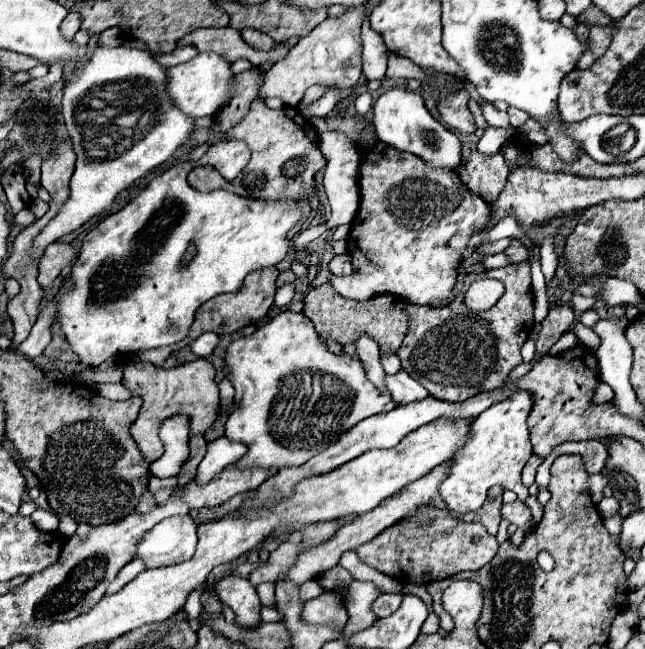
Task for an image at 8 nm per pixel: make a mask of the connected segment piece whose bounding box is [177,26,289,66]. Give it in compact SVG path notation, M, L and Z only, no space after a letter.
M229 26L225 28L197 28L191 34L187 34L185 38L179 40L177 46L187 46L187 44L195 44L195 48L199 52L215 52L221 58L227 58L227 62L235 62L235 60L249 60L253 66L259 66L263 62L277 62L279 58L283 58L289 48L285 44L277 44L273 50L269 52L261 52L255 50L251 46L247 46L247 42L243 42L241 34Z

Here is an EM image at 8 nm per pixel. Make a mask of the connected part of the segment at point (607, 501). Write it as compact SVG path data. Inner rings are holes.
M603 498L599 504L597 504L597 510L603 514L603 516L615 516L619 514L619 502L615 498Z

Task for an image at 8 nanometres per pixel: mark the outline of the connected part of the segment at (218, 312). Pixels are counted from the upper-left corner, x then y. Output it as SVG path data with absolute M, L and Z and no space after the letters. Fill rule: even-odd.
M265 268L265 270L257 270L257 272L251 272L241 290L235 292L235 294L219 294L215 298L211 298L209 302L205 302L197 314L195 314L195 322L187 334L187 338L179 344L173 344L173 346L165 346L165 348L155 348L155 350L145 350L145 352L139 352L133 356L133 360L141 360L141 362L151 362L153 366L163 366L163 362L171 356L171 352L195 342L203 332L215 332L215 334L233 334L237 332L239 328L243 326L249 326L261 318L265 318L265 314L269 312L269 308L273 306L273 298L275 298L275 290L277 290L277 276L279 276L279 270L277 268Z

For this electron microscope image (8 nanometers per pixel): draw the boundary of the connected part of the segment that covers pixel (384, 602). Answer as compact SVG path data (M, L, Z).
M381 594L375 602L373 602L373 612L377 614L377 618L385 618L389 614L393 614L399 604L401 604L403 596L393 596L393 594Z

